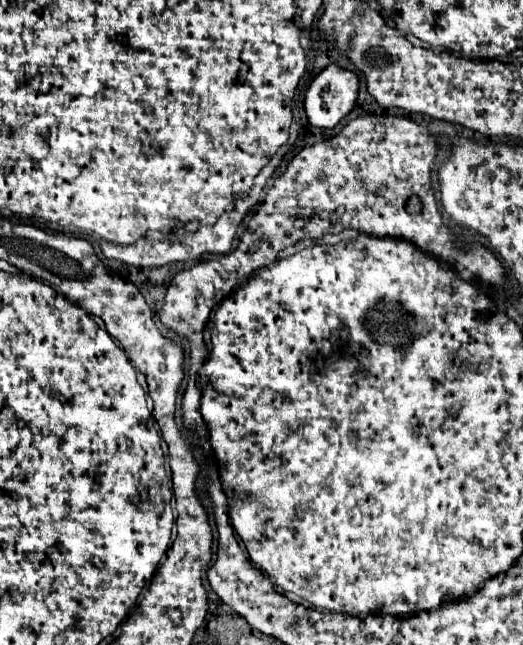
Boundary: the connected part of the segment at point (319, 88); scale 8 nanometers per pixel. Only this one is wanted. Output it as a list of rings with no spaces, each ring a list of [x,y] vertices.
[[[328,64],[310,84],[304,110],[312,126],[334,128],[356,104],[360,80],[354,72]]]

